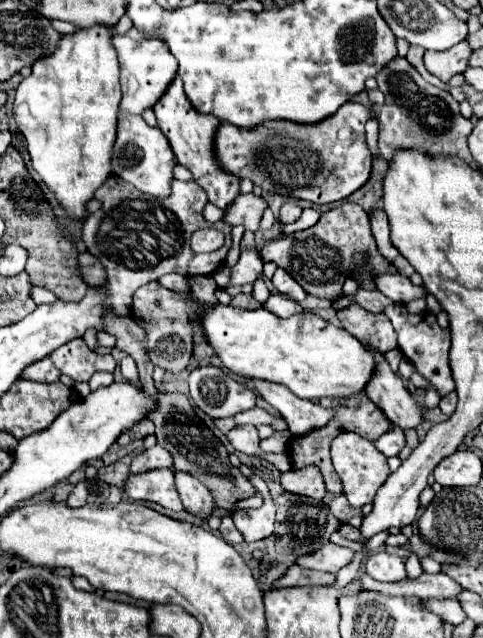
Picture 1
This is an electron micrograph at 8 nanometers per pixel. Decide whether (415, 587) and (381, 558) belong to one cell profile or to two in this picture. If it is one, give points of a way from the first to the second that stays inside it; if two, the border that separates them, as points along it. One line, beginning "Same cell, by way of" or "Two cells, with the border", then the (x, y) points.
Two cells, with the border (366, 573), (369, 574), (371, 578), (374, 578), (376, 581), (381, 582), (403, 581), (405, 578), (408, 578)

